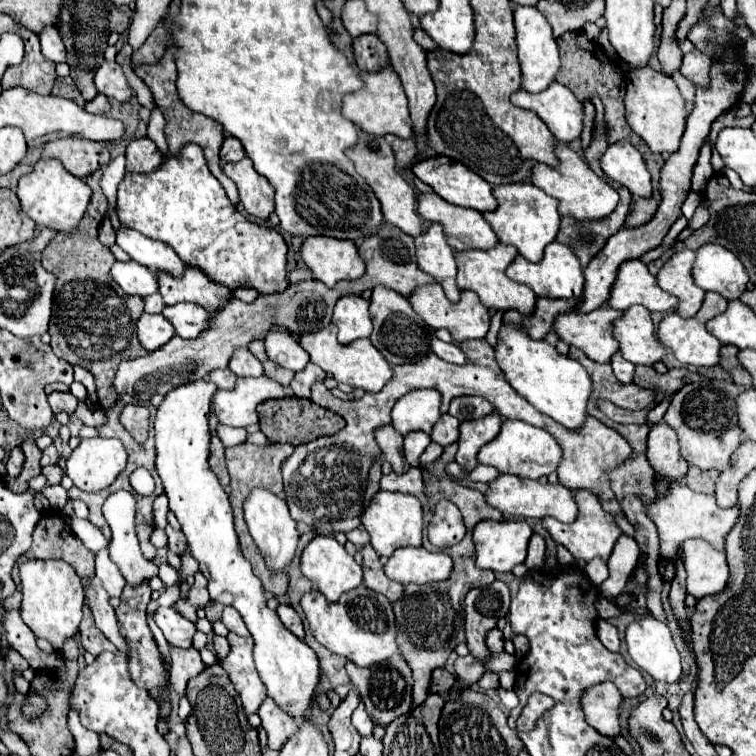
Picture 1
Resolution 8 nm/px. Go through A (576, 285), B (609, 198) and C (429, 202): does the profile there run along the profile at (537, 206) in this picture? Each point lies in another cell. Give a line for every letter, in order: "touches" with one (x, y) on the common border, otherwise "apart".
A: touches (542, 255)
B: touches (547, 194)
C: touches (491, 227)

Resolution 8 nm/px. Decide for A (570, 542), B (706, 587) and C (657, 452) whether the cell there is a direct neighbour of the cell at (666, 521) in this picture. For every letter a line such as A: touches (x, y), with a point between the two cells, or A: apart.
A: apart
B: touches (704, 540)
C: touches (675, 480)

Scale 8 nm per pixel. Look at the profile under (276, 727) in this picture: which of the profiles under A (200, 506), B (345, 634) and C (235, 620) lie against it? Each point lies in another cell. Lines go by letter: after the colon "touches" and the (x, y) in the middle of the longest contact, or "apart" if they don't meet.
A: touches (283, 710)
B: apart
C: apart

